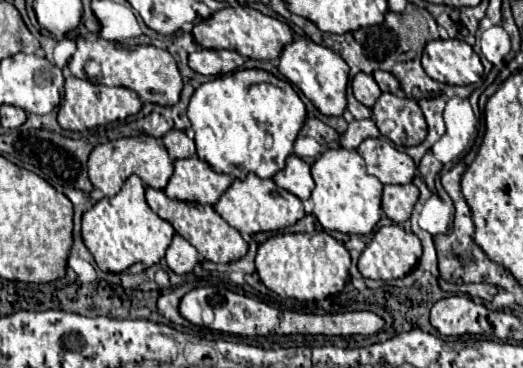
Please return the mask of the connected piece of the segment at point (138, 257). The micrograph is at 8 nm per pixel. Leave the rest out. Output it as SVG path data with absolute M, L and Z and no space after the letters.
M130 176L122 190L112 198L102 198L82 216L82 238L102 272L144 272L158 264L174 236L172 224L156 216L144 198L144 186L138 176Z

